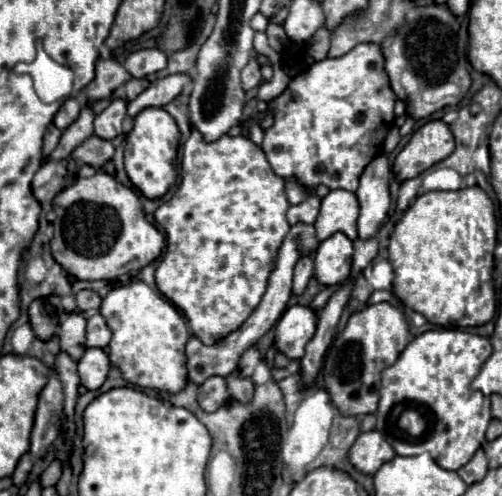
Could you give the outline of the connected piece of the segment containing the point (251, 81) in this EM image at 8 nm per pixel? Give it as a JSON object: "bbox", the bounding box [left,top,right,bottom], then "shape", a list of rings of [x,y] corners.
{"bbox":[242,57,262,91],"shape":[[[252,57],[252,61],[244,67],[242,71],[242,89],[250,91],[254,87],[258,87],[262,83],[262,75],[260,75],[260,65],[256,63],[256,59]]]}

